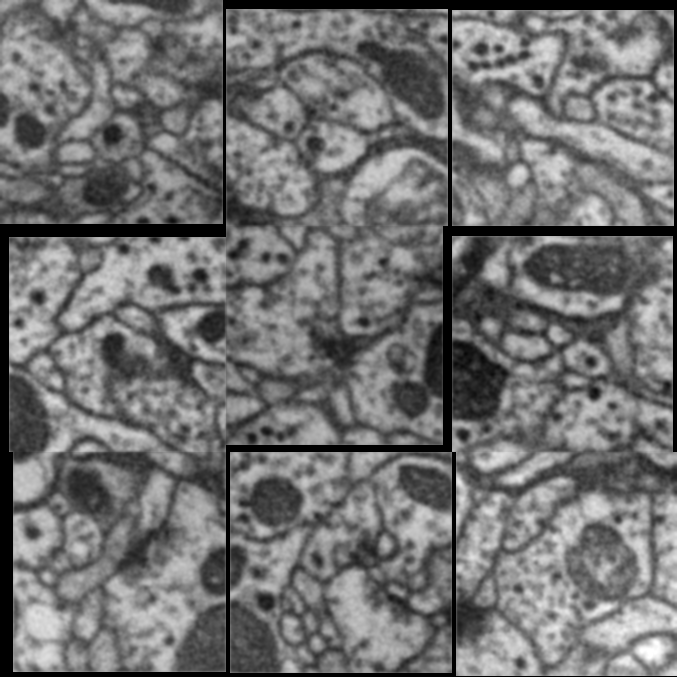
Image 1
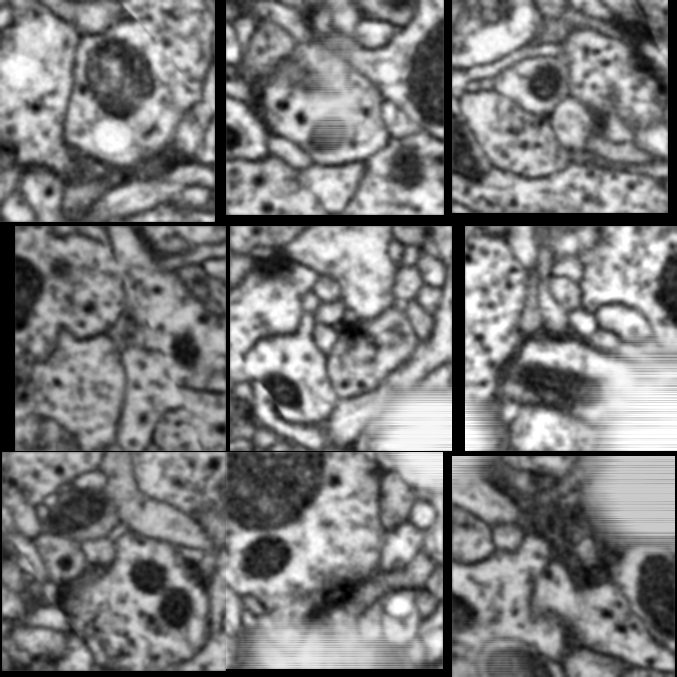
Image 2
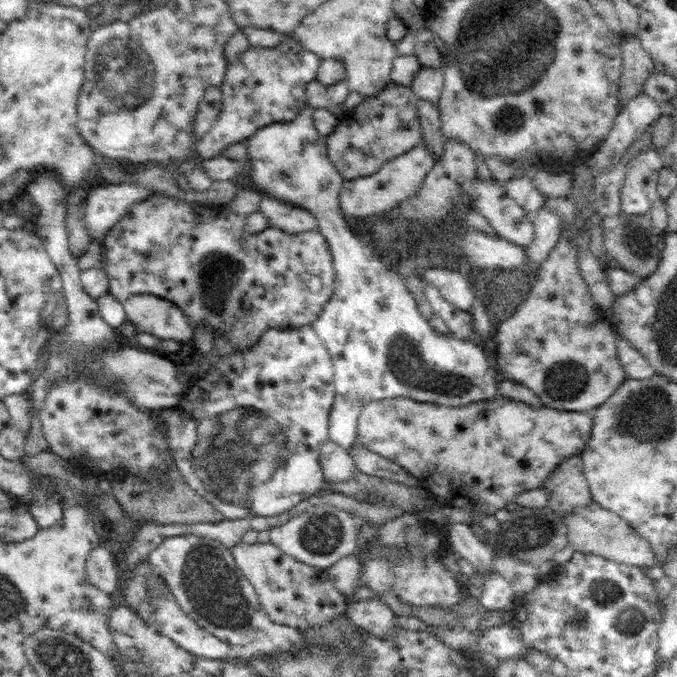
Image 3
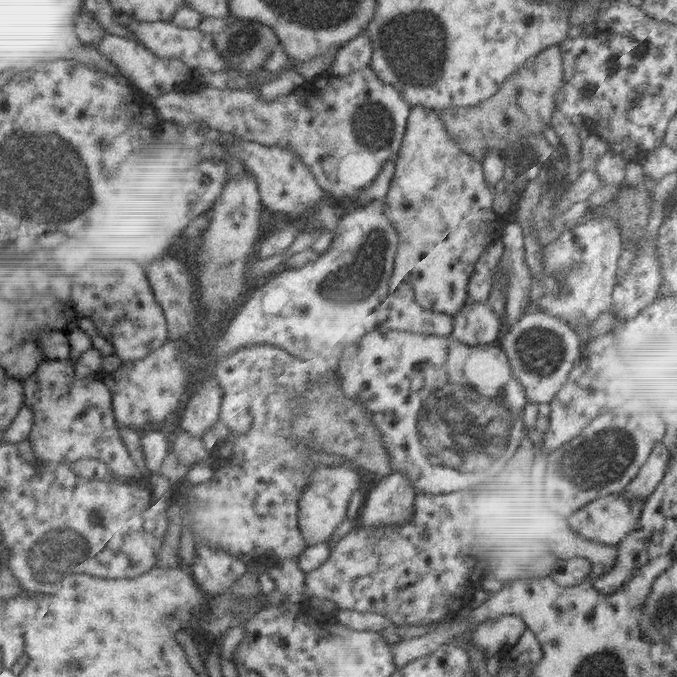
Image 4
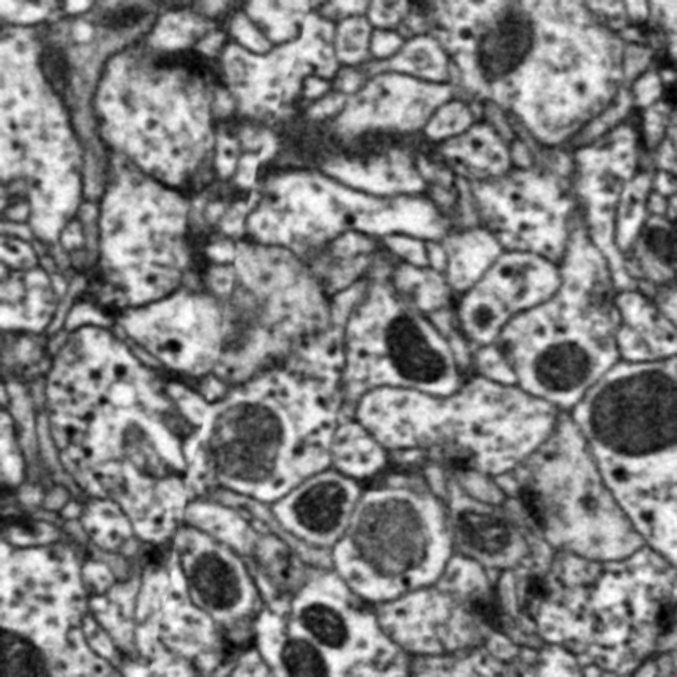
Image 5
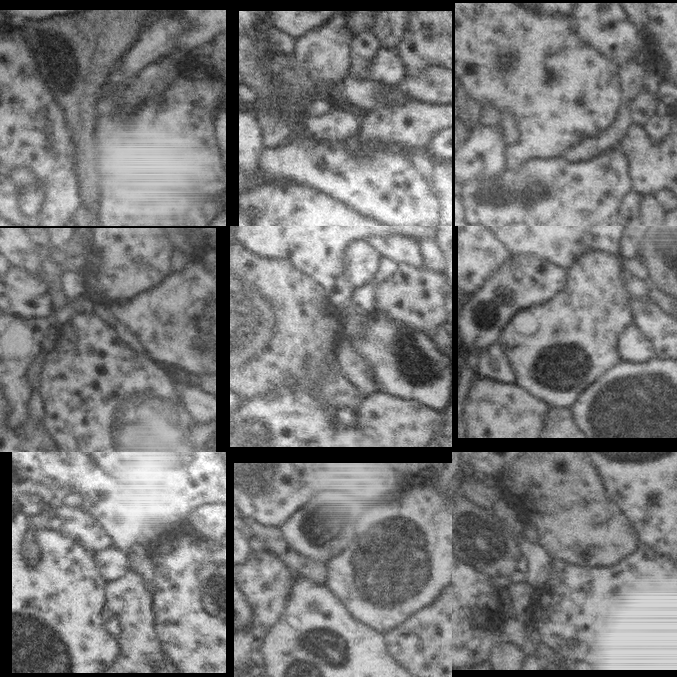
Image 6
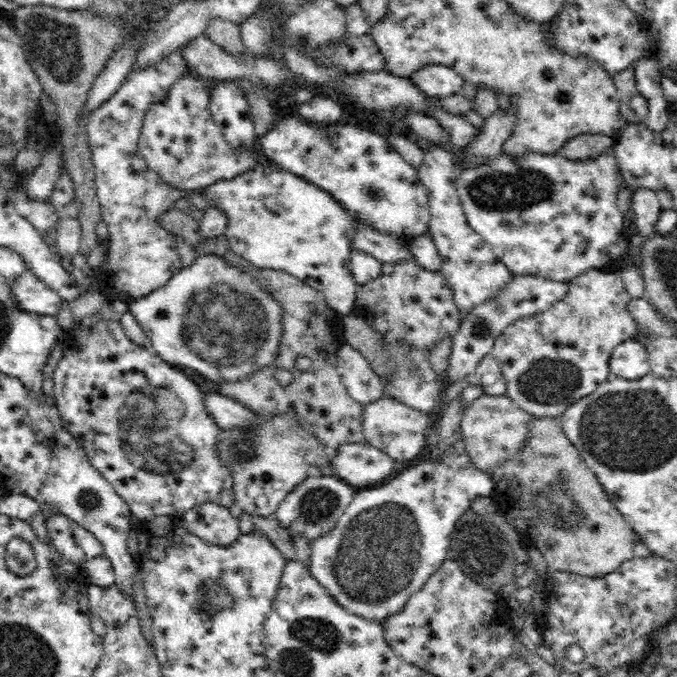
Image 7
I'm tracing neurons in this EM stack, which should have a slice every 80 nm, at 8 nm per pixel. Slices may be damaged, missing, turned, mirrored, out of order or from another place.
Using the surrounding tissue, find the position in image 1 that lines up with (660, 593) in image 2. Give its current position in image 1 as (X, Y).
(424, 87)

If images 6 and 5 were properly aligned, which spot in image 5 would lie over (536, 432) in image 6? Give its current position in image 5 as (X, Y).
(533, 434)

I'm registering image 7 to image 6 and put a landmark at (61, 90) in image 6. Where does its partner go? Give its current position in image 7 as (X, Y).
(61, 80)

